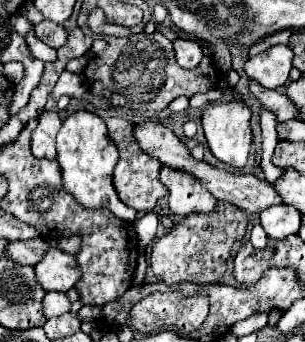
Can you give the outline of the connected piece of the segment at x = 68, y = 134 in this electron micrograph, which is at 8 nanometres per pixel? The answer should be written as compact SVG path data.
M73 112L57 132L57 162L63 172L63 186L85 208L109 208L121 220L135 220L135 210L125 206L113 188L113 170L119 160L117 148L109 138L107 124L91 112Z

